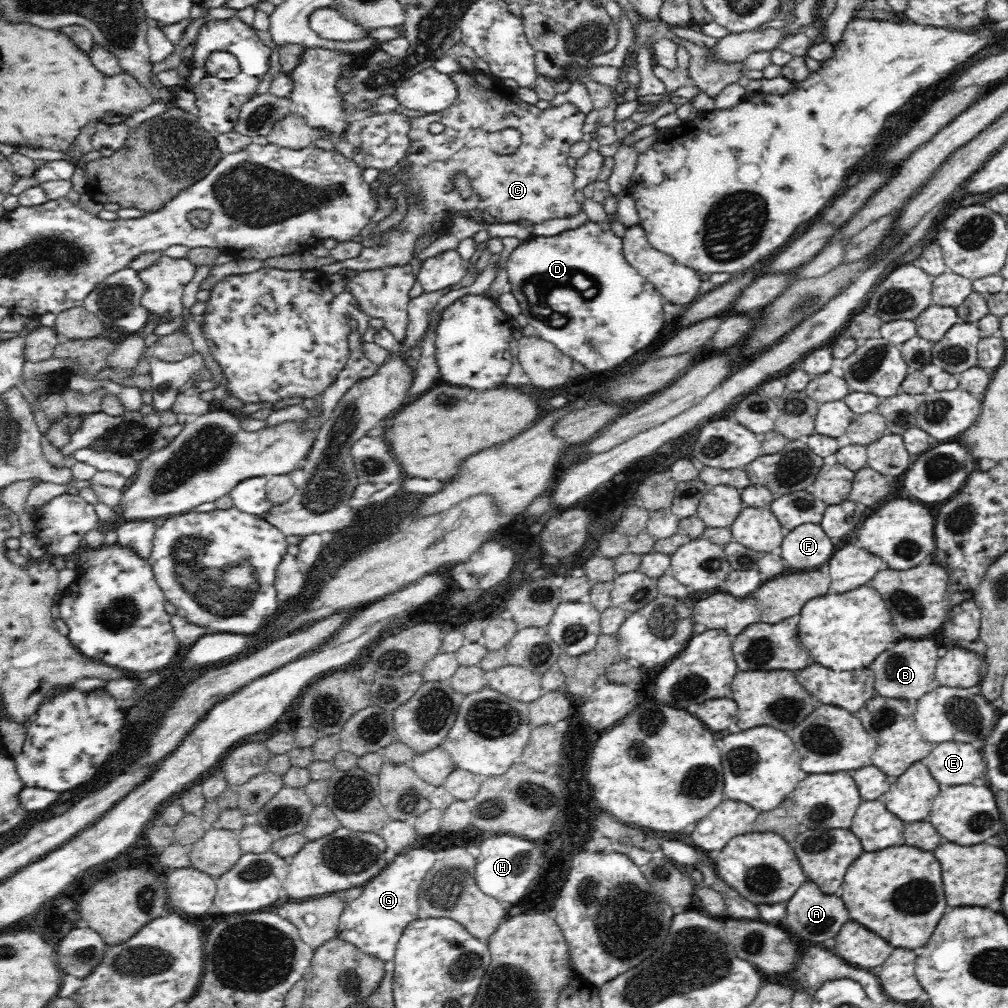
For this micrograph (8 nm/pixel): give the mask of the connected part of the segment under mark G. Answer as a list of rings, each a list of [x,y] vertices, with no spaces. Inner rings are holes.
[[[411,848],[400,855],[390,856],[388,864],[364,885],[360,896],[345,902],[337,922],[337,937],[364,955],[374,956],[391,967],[402,934],[423,913],[418,898],[425,874],[436,862],[435,853]]]

